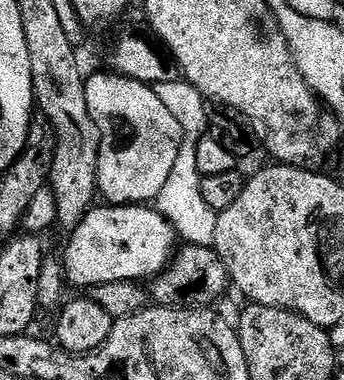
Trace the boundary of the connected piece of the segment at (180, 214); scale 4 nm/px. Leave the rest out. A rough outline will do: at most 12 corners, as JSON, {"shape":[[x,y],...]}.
{"shape":[[189,82],[155,96],[181,125],[175,168],[155,199],[178,239],[212,246],[218,211],[203,200],[195,152],[207,99]]}

